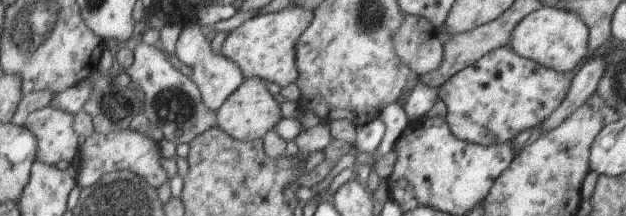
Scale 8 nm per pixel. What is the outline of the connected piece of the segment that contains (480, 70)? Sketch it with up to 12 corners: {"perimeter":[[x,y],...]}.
{"perimeter":[[505,45],[439,87],[453,136],[479,146],[535,131],[575,70]]}

